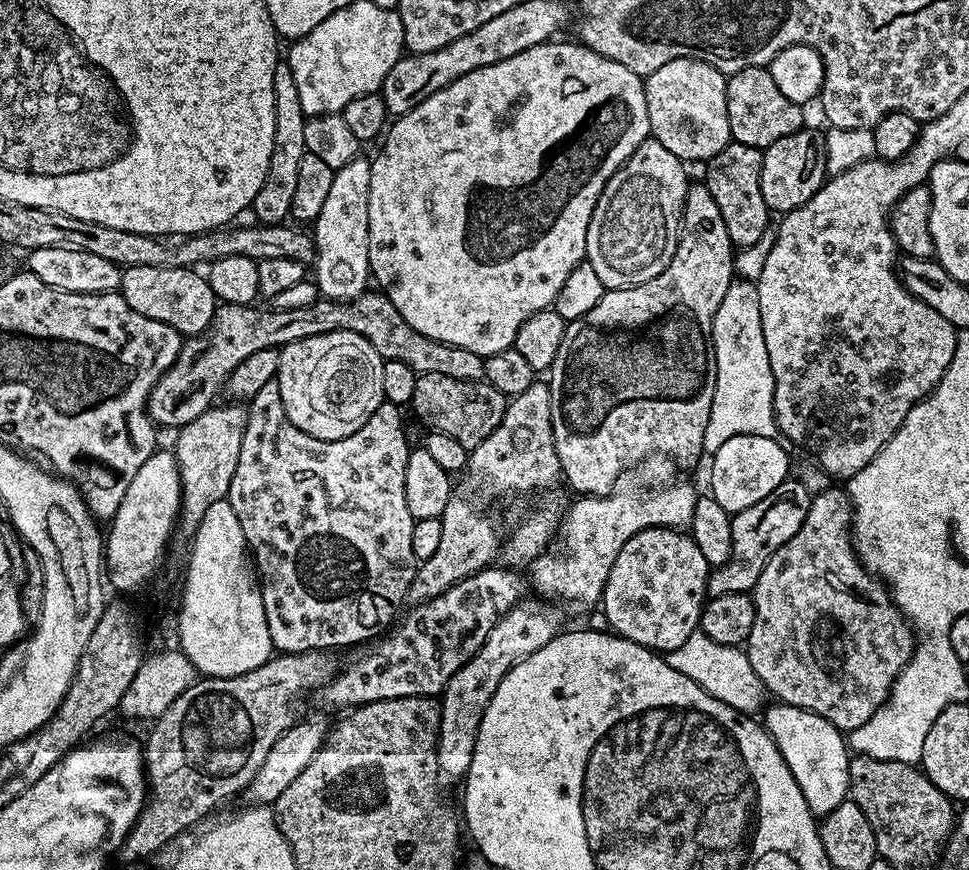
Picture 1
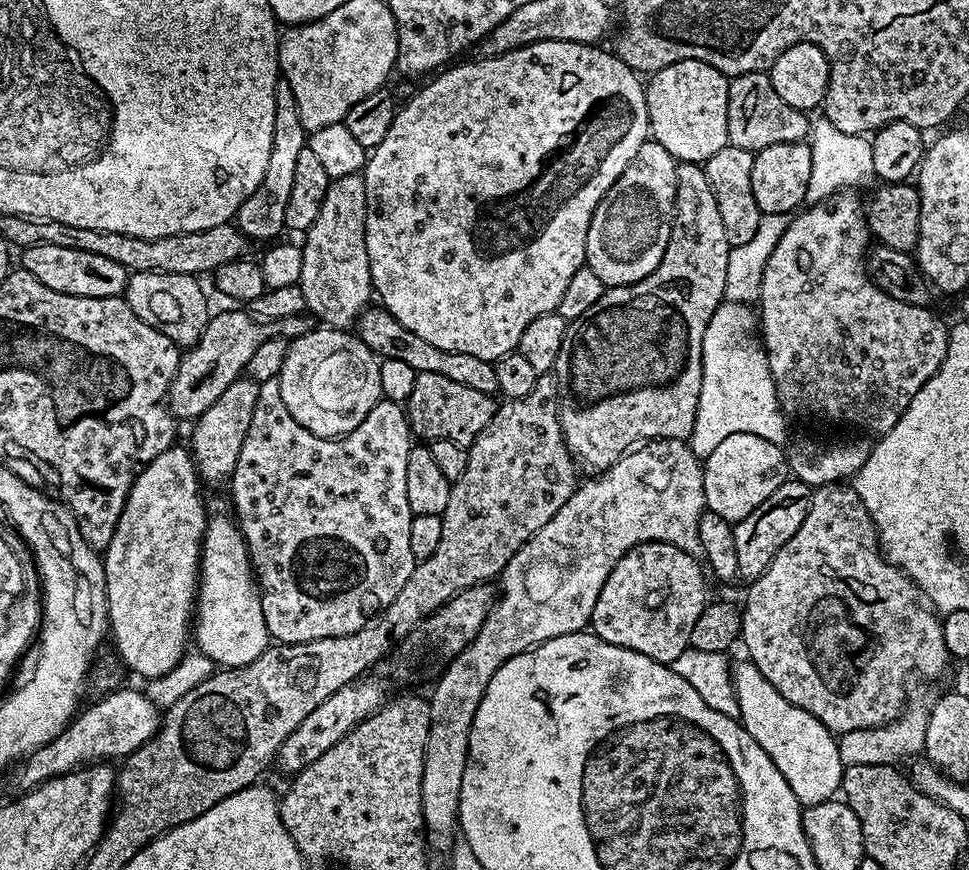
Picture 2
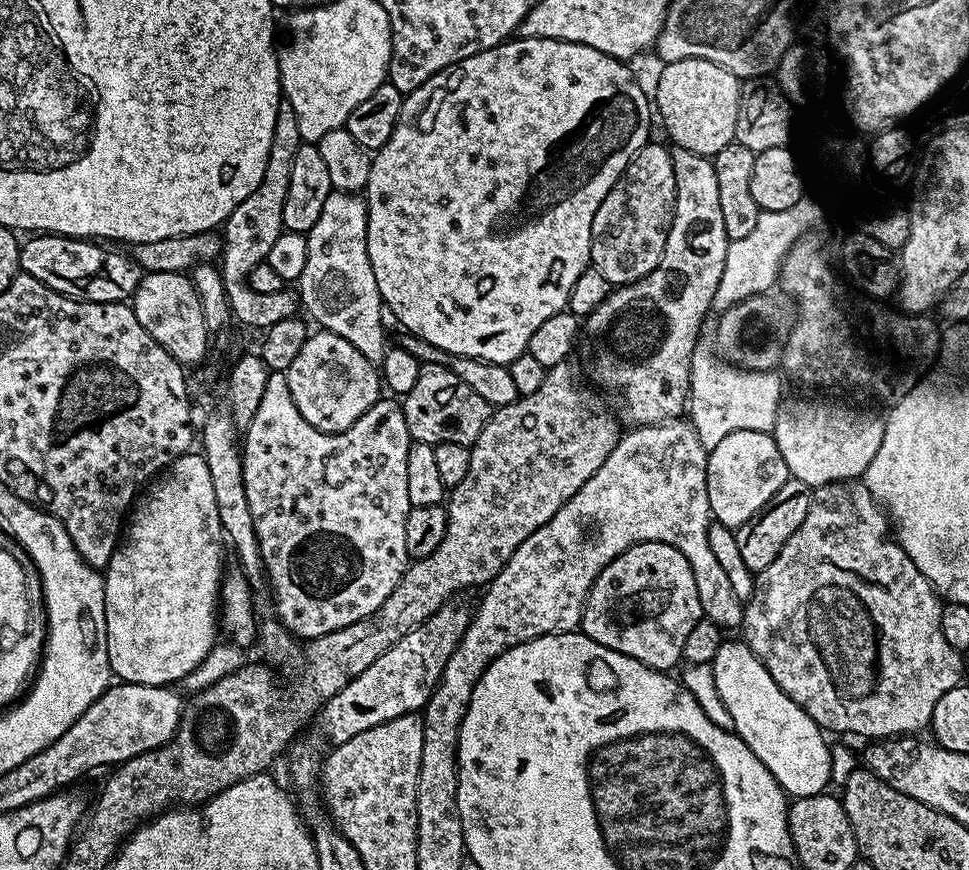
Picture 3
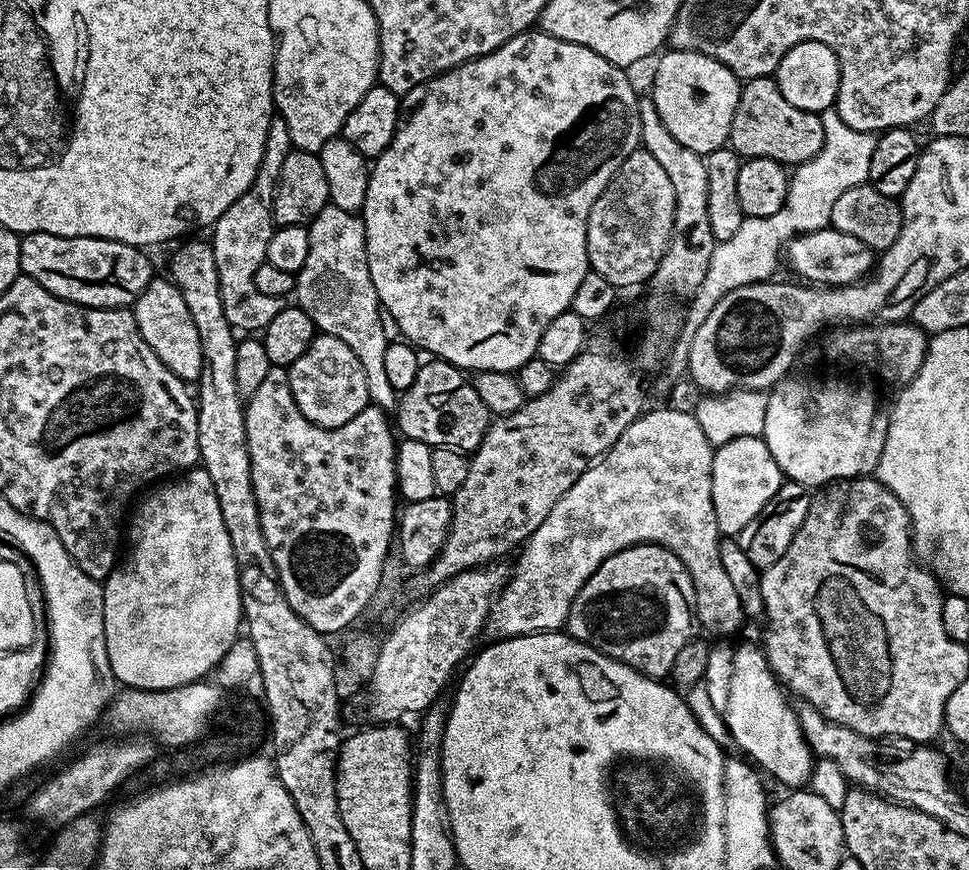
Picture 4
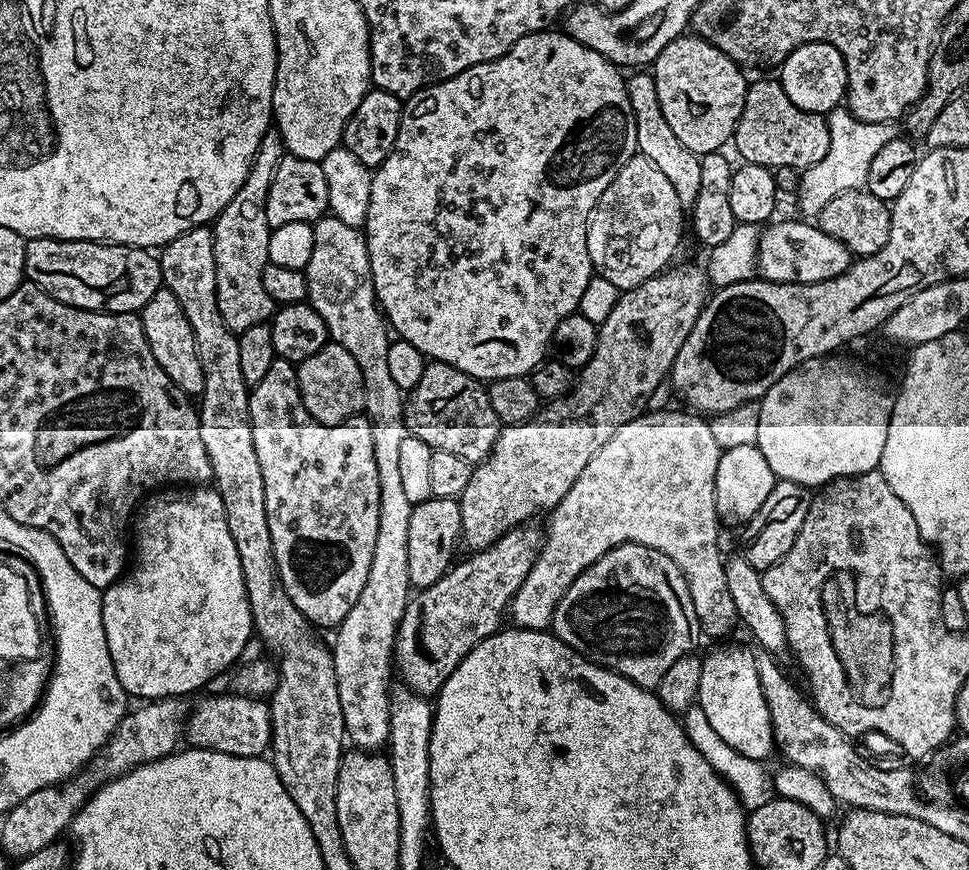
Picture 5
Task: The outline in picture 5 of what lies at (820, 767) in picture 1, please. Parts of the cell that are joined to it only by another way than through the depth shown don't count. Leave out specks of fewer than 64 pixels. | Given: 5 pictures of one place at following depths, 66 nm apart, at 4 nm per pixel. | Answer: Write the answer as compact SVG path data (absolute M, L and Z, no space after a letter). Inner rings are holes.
M732 642L717 643L720 645L702 659L698 707L706 710L710 726L714 726L726 746L734 746L746 758L764 762L772 748L774 752L774 733L768 703L762 694L760 671L756 668L756 652L744 644L728 643Z

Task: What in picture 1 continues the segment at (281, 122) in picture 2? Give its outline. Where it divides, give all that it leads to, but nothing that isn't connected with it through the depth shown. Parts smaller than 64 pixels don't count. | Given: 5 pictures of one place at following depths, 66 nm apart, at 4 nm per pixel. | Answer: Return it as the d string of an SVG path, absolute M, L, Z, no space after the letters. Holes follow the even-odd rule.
M286 62L277 63L274 70L274 150L270 154L270 166L266 170L266 182L262 190L254 194L250 212L261 224L278 224L289 219L294 190L298 183L298 165L301 164L306 146L306 122L308 117L302 110L302 101L298 98L298 85L294 83L294 74Z

